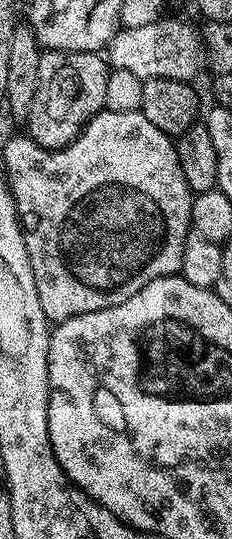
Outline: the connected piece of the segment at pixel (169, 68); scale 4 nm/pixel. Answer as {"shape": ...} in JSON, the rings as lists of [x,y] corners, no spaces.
{"shape":[[[168,17],[155,23],[147,23],[147,27],[118,28],[117,34],[110,39],[107,46],[108,64],[114,69],[132,71],[142,79],[162,77],[192,82],[201,65],[203,69],[202,34],[195,26]]]}

